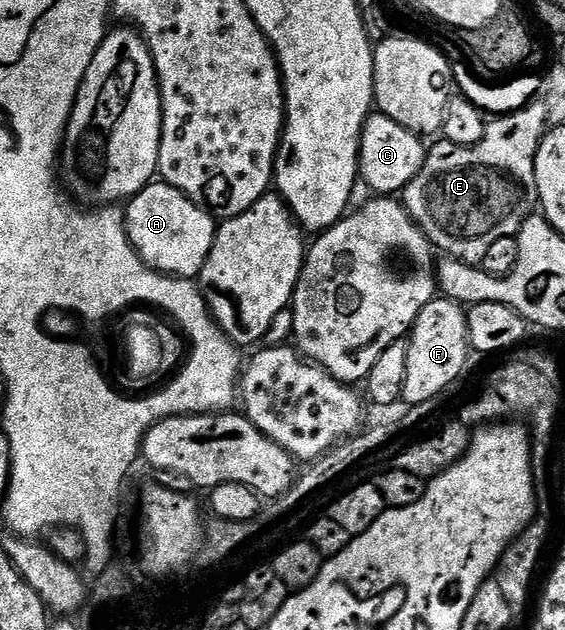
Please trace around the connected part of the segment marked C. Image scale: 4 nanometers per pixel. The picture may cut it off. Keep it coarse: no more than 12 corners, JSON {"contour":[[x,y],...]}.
{"contour":[[370,114],[359,179],[381,197],[423,169],[422,136]]}

